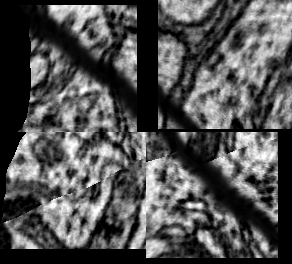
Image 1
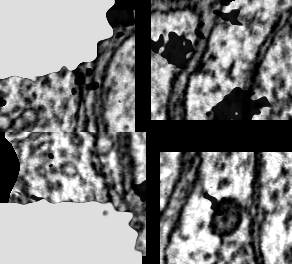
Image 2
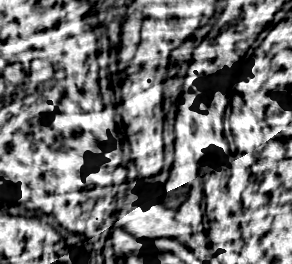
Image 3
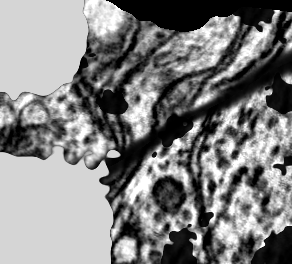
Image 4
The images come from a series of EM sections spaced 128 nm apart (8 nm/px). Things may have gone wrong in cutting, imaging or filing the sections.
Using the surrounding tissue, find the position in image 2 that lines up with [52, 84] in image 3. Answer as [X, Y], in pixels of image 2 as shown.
[38, 127]

